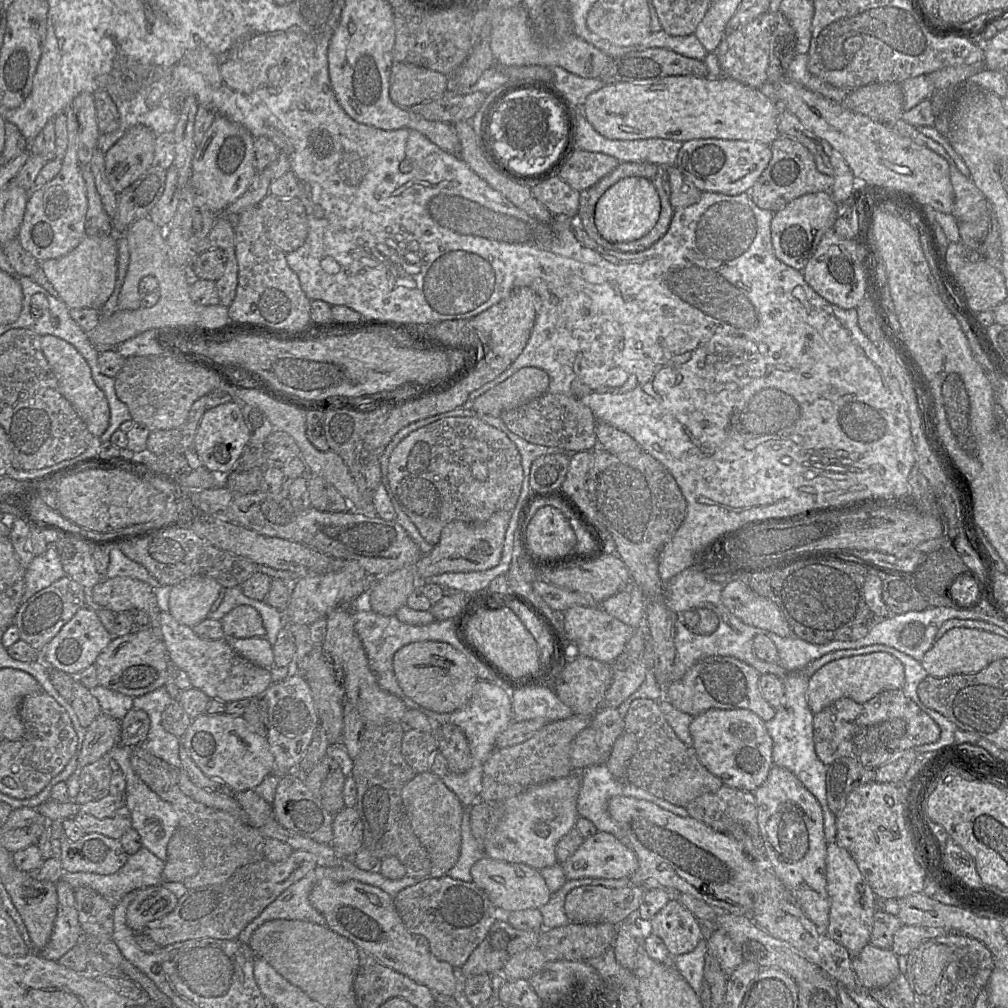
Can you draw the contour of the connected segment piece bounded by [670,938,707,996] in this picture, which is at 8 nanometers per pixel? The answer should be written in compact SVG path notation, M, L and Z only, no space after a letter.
M703 938L699 941L694 950L674 956L670 961L699 996L702 992L706 954L707 940Z

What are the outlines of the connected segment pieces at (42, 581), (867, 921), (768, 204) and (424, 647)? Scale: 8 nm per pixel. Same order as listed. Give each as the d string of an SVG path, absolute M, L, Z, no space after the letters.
M47 543L46 551L42 555L34 556L26 569L22 603L64 576L66 573L63 570L55 543Z
M836 842L827 844L826 889L830 909L826 934L842 944L851 956L860 953L870 939L877 897L862 876L850 853Z
M780 136L770 145L770 149L772 156L768 165L749 189L749 196L757 207L774 213L804 194L830 193L833 177L818 171L813 155L804 145L789 137Z
M422 641L400 648L394 655L393 668L405 695L421 707L437 713L451 713L463 708L478 682L475 668L468 658L444 642Z

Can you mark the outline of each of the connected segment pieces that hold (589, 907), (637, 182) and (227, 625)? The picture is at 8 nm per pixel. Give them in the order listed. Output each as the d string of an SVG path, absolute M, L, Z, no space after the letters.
M629 885L620 889L611 889L603 886L580 886L573 889L566 896L564 910L569 920L573 923L619 924L624 921L631 913L638 910L645 892L646 889L644 886Z
M627 177L611 186L598 200L594 222L599 234L610 243L631 242L648 234L660 215L660 199L653 184L643 177Z
M239 605L220 620L225 638L265 637L266 630L259 612L249 605Z

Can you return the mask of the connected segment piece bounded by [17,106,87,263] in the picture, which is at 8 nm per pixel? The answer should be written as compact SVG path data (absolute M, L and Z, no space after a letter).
M73 109L65 110L67 117L67 149L59 173L49 182L30 191L17 239L21 246L39 263L60 258L72 251L85 236L87 212L85 181L77 157L77 122Z

